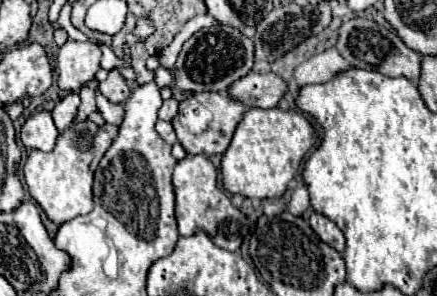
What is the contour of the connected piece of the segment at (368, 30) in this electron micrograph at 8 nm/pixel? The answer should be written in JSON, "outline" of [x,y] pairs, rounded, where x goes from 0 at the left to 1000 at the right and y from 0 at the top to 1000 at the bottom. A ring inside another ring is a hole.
{"outline":[[[817,54],[803,61],[794,74],[780,81],[776,95],[776,135],[771,135],[771,176],[808,223],[817,230],[835,230],[835,236],[858,236],[872,243],[881,257],[908,264],[908,257],[927,257],[941,277],[959,270],[959,243],[963,243],[963,182],[954,169],[941,169],[922,149],[922,135],[913,128],[913,115],[904,115],[904,101],[881,95],[872,81],[863,81],[858,68]]]}

